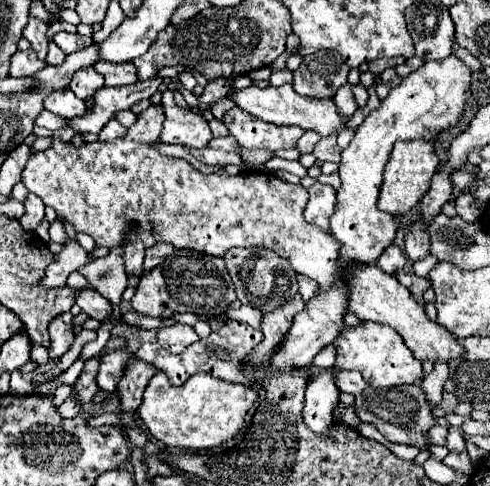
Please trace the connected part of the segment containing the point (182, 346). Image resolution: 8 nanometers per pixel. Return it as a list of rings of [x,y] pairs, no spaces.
[[[172,324],[172,326],[164,326],[158,330],[158,344],[172,352],[172,354],[182,354],[190,344],[194,344],[198,338],[198,334],[194,332],[192,326],[188,324]]]

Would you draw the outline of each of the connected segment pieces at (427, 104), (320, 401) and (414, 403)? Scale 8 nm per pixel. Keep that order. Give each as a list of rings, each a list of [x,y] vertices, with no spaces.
[[[454,54],[444,60],[424,62],[424,66],[406,76],[400,86],[392,88],[390,94],[382,100],[380,108],[370,112],[366,120],[356,128],[354,140],[346,150],[342,150],[338,170],[342,186],[336,194],[336,212],[330,218],[332,234],[342,244],[344,262],[374,264],[384,248],[394,242],[398,230],[398,226],[394,226],[394,216],[382,212],[376,206],[382,172],[390,150],[398,140],[416,140],[424,138],[426,134],[434,134],[434,130],[448,130],[454,126],[470,98],[470,76],[472,70]]]
[[[332,372],[316,374],[306,386],[306,404],[302,410],[304,424],[318,436],[328,438],[332,426],[332,410],[338,404],[340,390],[334,384]]]
[[[418,384],[414,386],[398,386],[390,390],[374,390],[366,388],[360,396],[354,398],[356,414],[362,422],[376,426],[376,430],[390,442],[400,444],[416,444],[418,448],[426,448],[430,440],[426,438],[426,430],[434,424],[432,412],[428,412],[428,404]]]

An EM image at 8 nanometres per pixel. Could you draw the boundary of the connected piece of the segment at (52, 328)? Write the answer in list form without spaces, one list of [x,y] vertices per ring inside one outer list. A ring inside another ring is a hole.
[[[64,312],[60,316],[56,316],[50,326],[48,326],[48,332],[50,332],[50,348],[48,348],[48,354],[52,360],[64,356],[68,352],[68,348],[72,346],[74,342],[74,328],[72,328],[72,314],[70,312]]]

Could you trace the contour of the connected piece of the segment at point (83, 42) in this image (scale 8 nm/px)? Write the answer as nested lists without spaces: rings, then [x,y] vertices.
[[[58,32],[52,40],[64,50],[64,54],[84,50],[92,44],[92,38],[86,38],[86,36],[80,36],[80,34],[68,34],[68,32]]]

